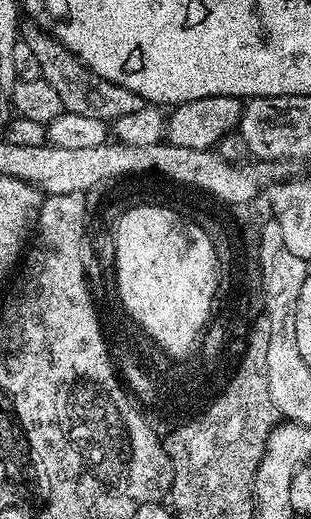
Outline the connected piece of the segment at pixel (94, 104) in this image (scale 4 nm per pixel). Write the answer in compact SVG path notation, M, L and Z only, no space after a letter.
M31 21L25 22L22 27L22 38L26 41L26 45L30 45L30 50L34 52L40 63L42 68L40 78L45 79L57 91L65 111L78 113L78 117L98 117L98 121L111 124L118 117L127 117L128 114L135 113L146 106L146 100L138 93L134 93L122 85L114 85L114 81L106 81L106 77L98 77L98 73L94 73L91 67L88 67L70 49L66 49L66 45L59 43L53 35L49 35L43 27Z

